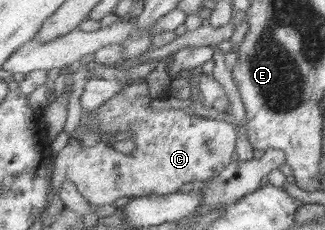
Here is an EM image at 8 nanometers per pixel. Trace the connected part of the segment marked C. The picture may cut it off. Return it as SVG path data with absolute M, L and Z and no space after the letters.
M136 80L132 85L128 85L118 95L107 101L93 118L93 125L101 129L103 137L105 133L111 136L119 133L129 132L136 147L130 155L123 155L117 149L113 149L107 141L101 141L96 146L83 146L77 138L70 137L67 145L57 154L55 166L55 183L63 185L61 179L67 175L82 193L83 197L93 206L103 206L112 204L113 201L121 197L143 197L150 195L169 195L177 193L185 183L198 184L209 180L224 171L233 162L233 153L237 149L237 129L235 123L229 118L219 116L215 113L203 114L196 111L189 114L185 108L163 109L155 111L151 107L154 99L151 99L149 83L143 80Z

